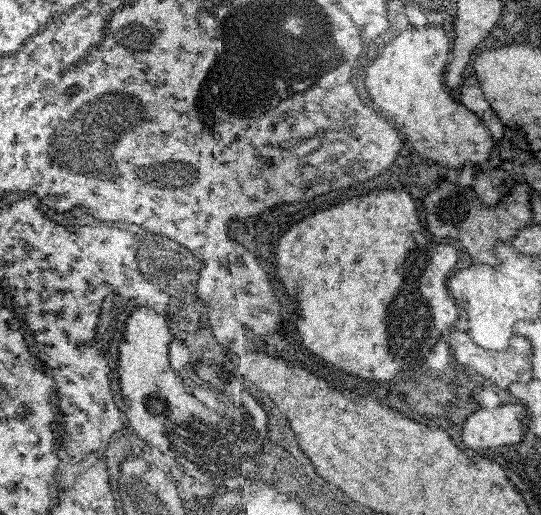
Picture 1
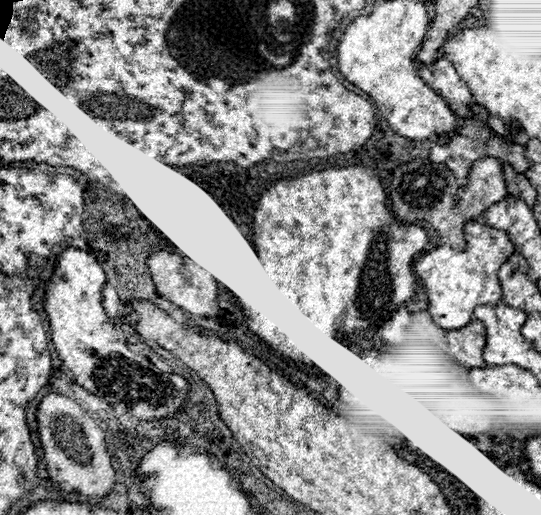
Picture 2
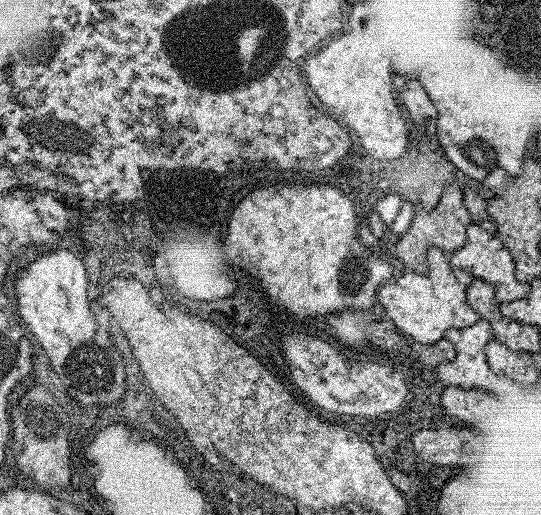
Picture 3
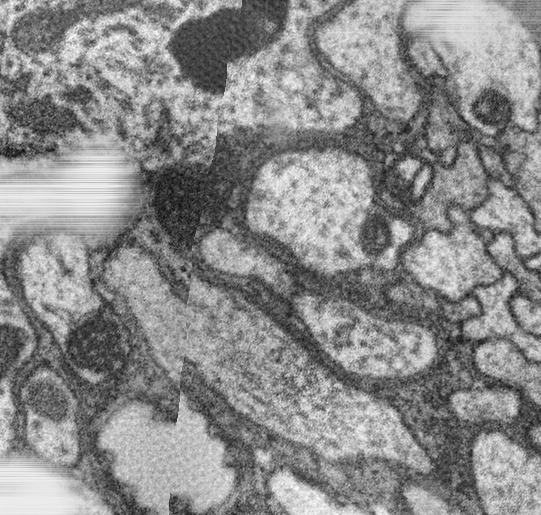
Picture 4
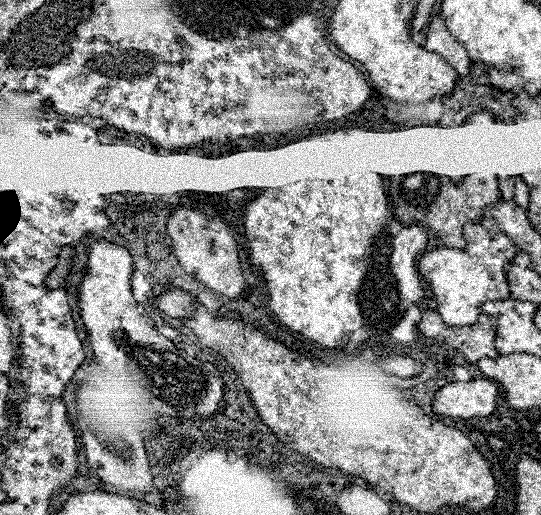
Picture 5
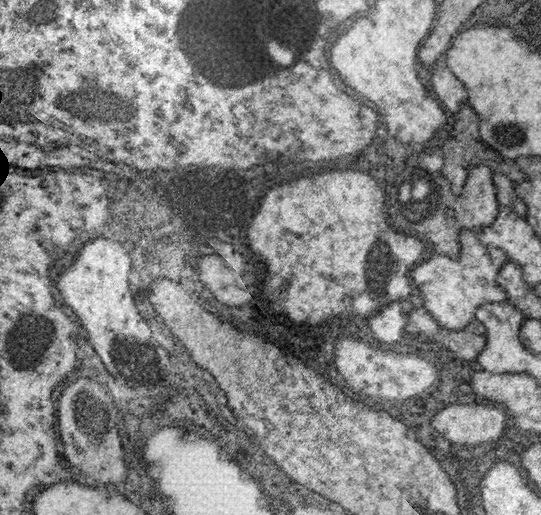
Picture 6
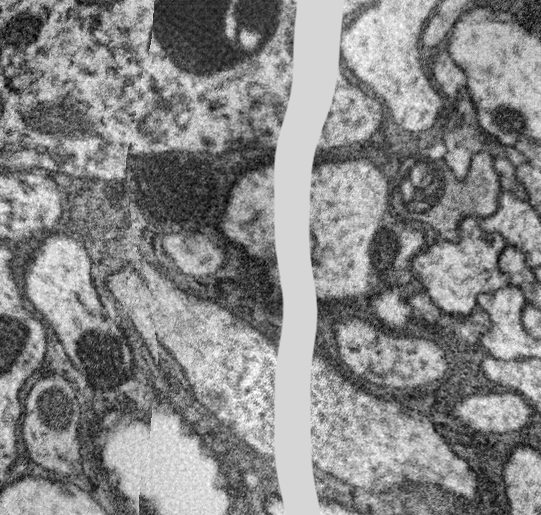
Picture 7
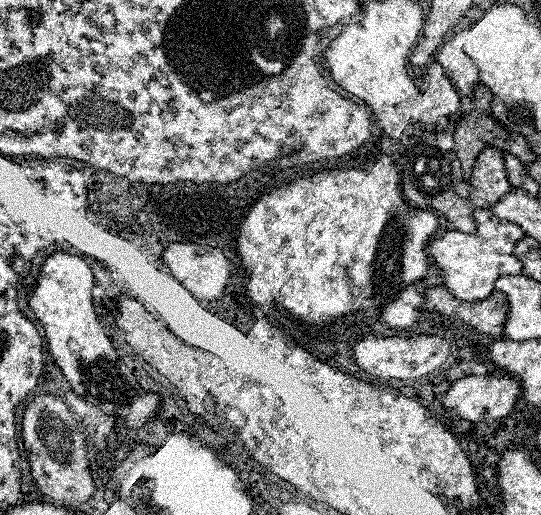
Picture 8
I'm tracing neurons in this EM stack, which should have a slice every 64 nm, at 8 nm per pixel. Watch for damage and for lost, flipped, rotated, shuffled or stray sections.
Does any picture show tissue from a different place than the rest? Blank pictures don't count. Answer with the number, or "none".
none

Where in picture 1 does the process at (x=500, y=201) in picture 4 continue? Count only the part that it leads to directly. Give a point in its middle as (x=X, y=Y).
(x=539, y=241)

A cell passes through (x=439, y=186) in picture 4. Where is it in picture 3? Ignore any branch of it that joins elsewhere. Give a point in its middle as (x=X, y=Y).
(x=446, y=227)

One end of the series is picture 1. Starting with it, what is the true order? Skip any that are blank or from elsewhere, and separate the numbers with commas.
1, 5, 2, 8, 6, 7, 3, 4

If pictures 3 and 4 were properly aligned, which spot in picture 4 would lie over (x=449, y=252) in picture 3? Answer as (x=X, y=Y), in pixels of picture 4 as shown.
(x=470, y=212)

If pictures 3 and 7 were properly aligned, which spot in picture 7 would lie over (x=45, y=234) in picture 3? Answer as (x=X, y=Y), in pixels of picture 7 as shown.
(x=35, y=214)

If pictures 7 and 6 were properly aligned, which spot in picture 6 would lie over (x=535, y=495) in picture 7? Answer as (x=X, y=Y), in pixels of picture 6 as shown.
(x=508, y=506)

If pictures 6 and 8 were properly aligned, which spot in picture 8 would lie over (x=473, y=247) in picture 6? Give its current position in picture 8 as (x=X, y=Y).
(x=486, y=221)

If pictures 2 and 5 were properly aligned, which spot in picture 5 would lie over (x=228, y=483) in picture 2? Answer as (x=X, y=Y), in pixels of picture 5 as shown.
(x=253, y=469)

